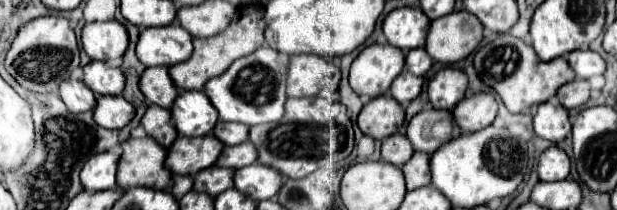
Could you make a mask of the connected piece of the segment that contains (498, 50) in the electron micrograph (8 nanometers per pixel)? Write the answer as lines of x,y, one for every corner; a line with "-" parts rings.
501,33
495,41
483,45
475,53
473,67
479,75
479,79
485,85
489,85
503,99
505,107
511,113
523,113
531,105
539,105
539,103
549,101
551,97
555,97
555,93
561,85
575,79
573,69
569,67
565,57
557,57
553,61
543,63
537,59
531,45
527,45
525,41
521,41
509,33

